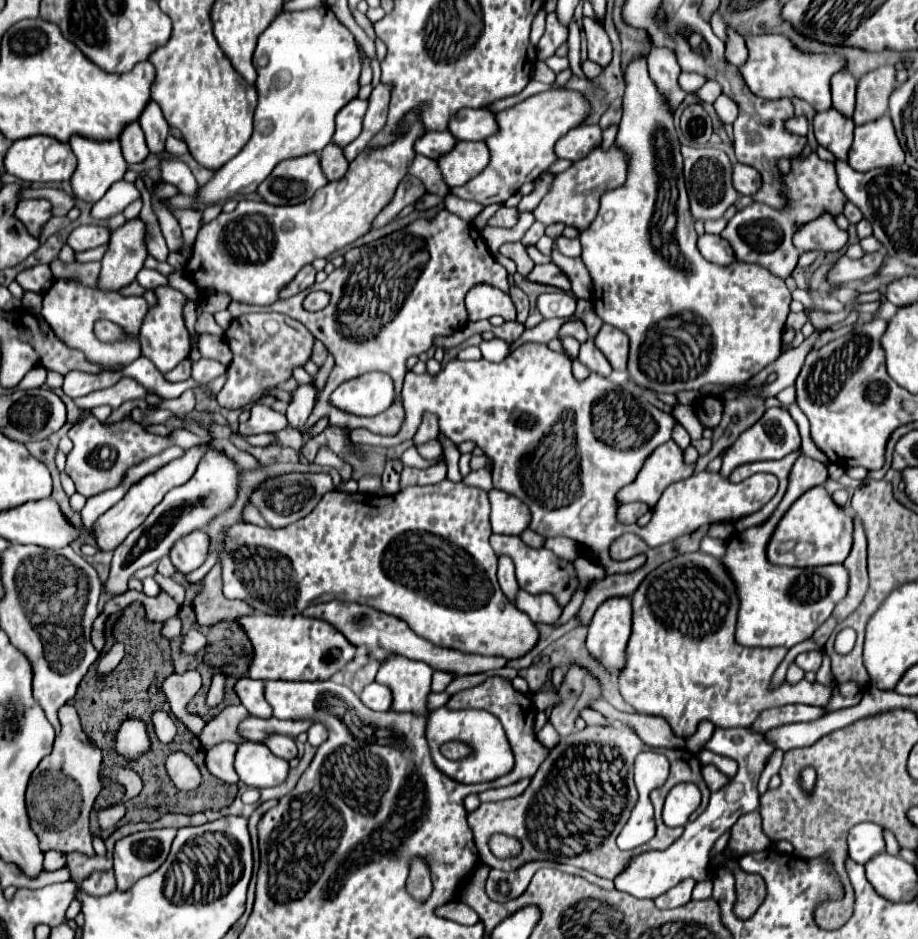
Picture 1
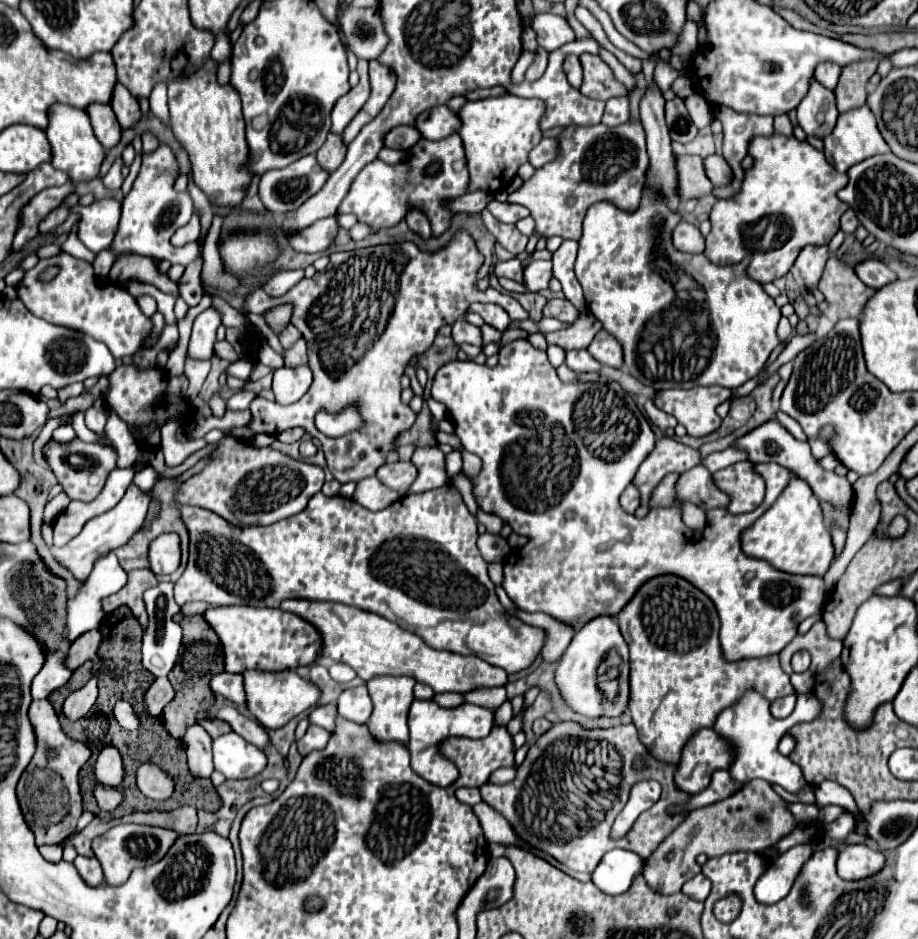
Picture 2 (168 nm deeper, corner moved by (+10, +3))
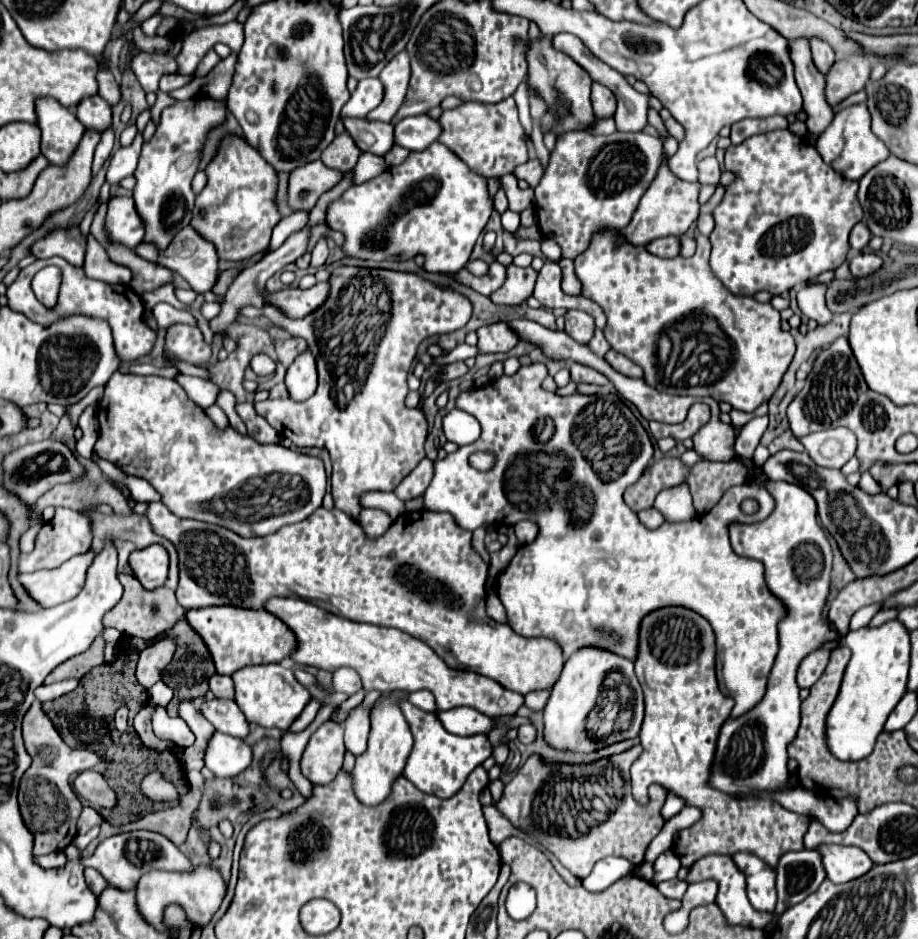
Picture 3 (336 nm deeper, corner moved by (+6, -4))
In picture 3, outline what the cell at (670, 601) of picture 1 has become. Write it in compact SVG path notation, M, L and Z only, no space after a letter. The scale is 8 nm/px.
M666 606L658 608L642 618L640 632L638 632L638 654L634 660L636 676L644 692L644 704L646 704L646 716L640 730L640 744L644 752L640 758L632 764L632 794L638 804L648 802L648 786L650 784L662 784L666 790L682 796L686 804L698 806L702 810L702 818L682 830L674 838L674 852L682 860L682 866L692 866L696 860L708 856L708 854L736 854L736 852L752 852L760 860L764 860L768 866L776 868L778 856L792 852L792 850L804 850L802 838L810 826L810 818L804 814L790 812L782 808L778 802L768 798L752 798L742 800L736 796L722 794L714 788L710 788L708 774L710 764L714 758L716 738L718 730L728 720L730 710L734 706L734 700L720 692L718 680L716 680L716 636L710 626L710 622L698 612L692 612L682 606Z

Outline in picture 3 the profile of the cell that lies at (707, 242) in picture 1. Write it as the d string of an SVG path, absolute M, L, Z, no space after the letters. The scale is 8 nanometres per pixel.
M676 236L658 238L658 240L652 240L646 248L648 248L648 252L654 252L660 258L676 258L676 256L680 256L680 238L676 238Z

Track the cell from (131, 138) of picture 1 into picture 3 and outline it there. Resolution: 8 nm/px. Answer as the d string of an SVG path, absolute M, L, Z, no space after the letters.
M100 96L82 100L82 104L78 104L76 108L76 116L90 130L106 132L108 128L112 128L112 108Z

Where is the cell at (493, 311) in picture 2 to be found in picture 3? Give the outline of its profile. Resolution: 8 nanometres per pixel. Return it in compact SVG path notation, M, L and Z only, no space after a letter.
M494 322L482 326L478 332L478 348L480 352L508 352L518 344L518 334L506 322Z

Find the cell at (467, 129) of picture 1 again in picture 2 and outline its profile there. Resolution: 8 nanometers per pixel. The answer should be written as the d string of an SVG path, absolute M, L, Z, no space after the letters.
M438 105L418 115L418 123L414 123L414 127L420 131L422 139L438 141L458 131L458 115L446 105Z

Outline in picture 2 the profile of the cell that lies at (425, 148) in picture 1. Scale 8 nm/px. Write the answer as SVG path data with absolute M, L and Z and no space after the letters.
M400 125L400 127L390 129L390 133L386 133L386 137L384 137L384 147L408 151L414 143L418 143L418 139L420 139L420 133L418 133L414 127Z

